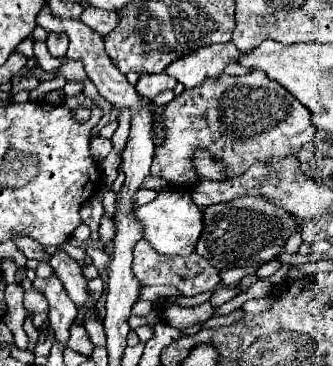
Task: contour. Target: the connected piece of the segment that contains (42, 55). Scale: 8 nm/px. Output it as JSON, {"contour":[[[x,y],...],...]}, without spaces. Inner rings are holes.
{"contour":[[[36,41],[36,45],[34,45],[34,57],[36,57],[38,65],[40,65],[44,71],[54,71],[54,69],[60,67],[60,63],[64,61],[64,59],[54,59],[54,57],[48,53],[46,43],[40,43],[40,41]]]}

